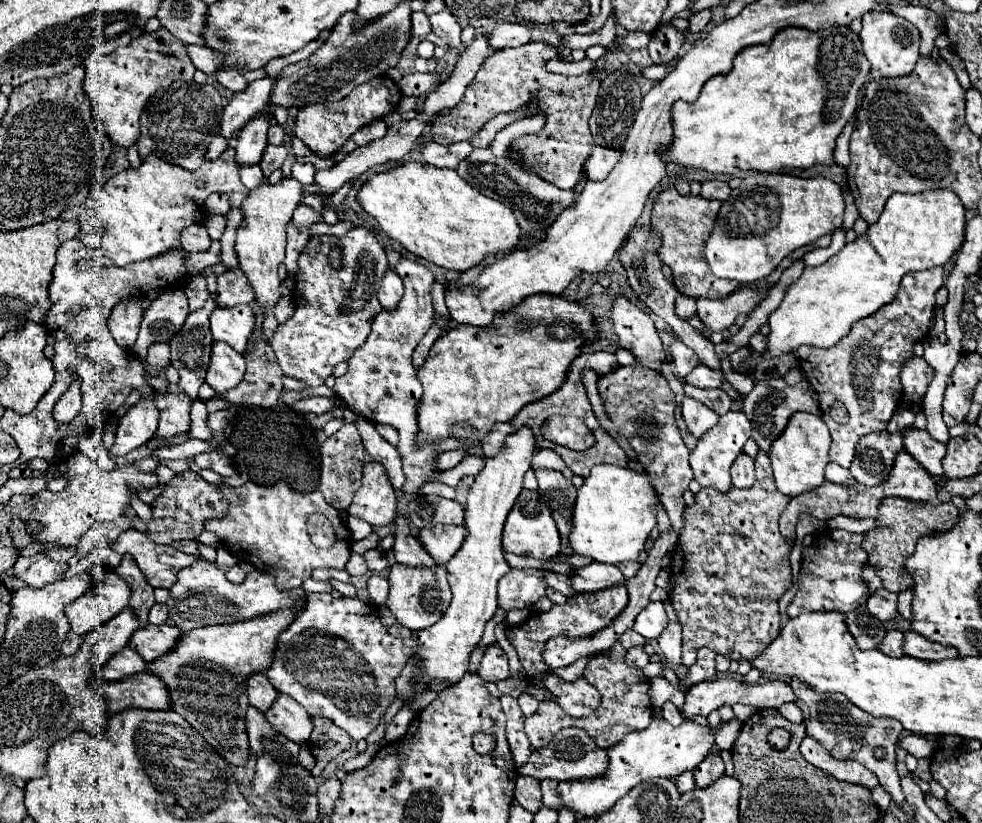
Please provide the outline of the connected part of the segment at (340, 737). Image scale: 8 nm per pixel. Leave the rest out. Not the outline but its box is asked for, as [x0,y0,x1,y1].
[308,719,350,777]

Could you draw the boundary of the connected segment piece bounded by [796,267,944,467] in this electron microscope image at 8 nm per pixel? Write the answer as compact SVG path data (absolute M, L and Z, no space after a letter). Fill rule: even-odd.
M942 267L910 273L902 279L894 303L888 303L886 307L880 307L874 315L854 323L850 333L842 337L836 345L828 349L816 349L810 345L798 347L796 357L800 359L800 369L804 371L812 389L816 389L816 393L820 395L822 419L826 421L832 435L830 461L836 461L842 467L850 467L860 437L886 431L886 425L902 399L900 369L914 355L914 345L924 341L932 327L936 309L934 295L942 285ZM834 401L842 401L848 409L850 421L846 425L838 425L828 415Z

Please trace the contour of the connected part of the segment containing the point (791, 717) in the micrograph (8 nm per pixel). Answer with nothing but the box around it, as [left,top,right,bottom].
[778,703,802,723]

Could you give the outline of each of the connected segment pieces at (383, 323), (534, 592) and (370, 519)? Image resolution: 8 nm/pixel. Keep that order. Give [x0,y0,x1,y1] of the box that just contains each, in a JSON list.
[[334,259,440,493],[498,569,546,611],[348,461,398,527]]

